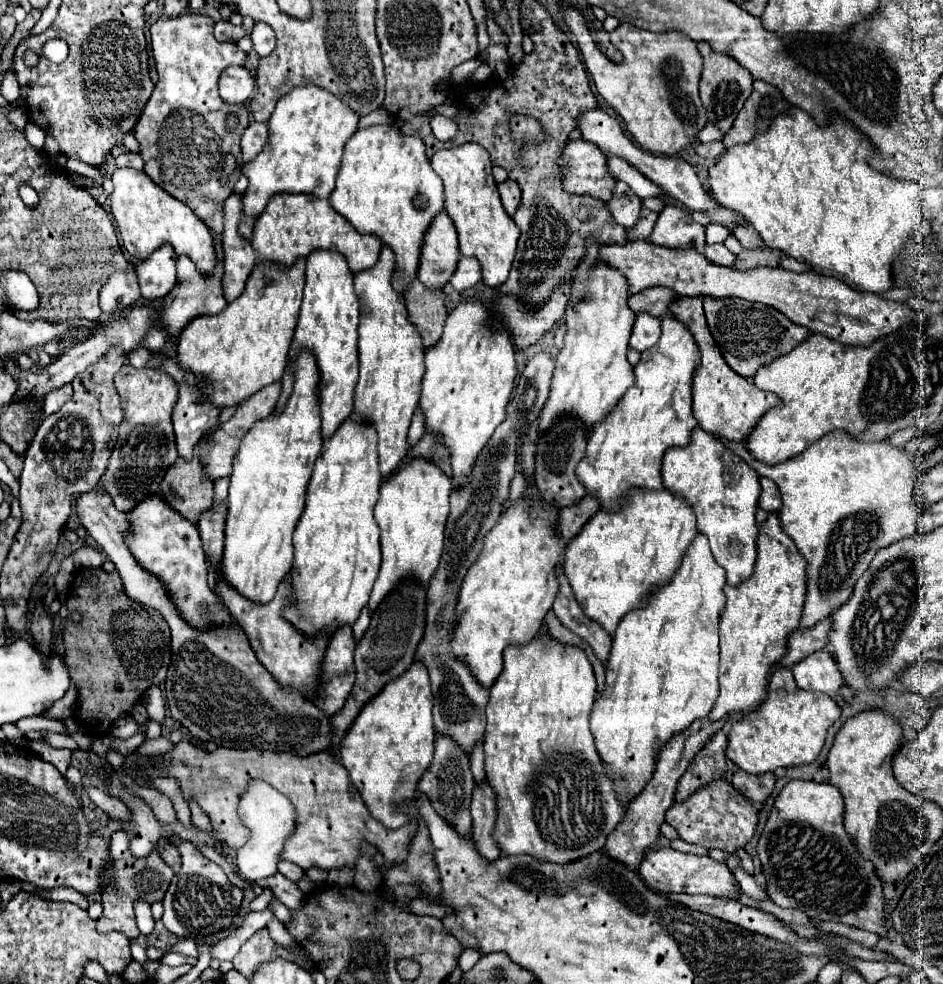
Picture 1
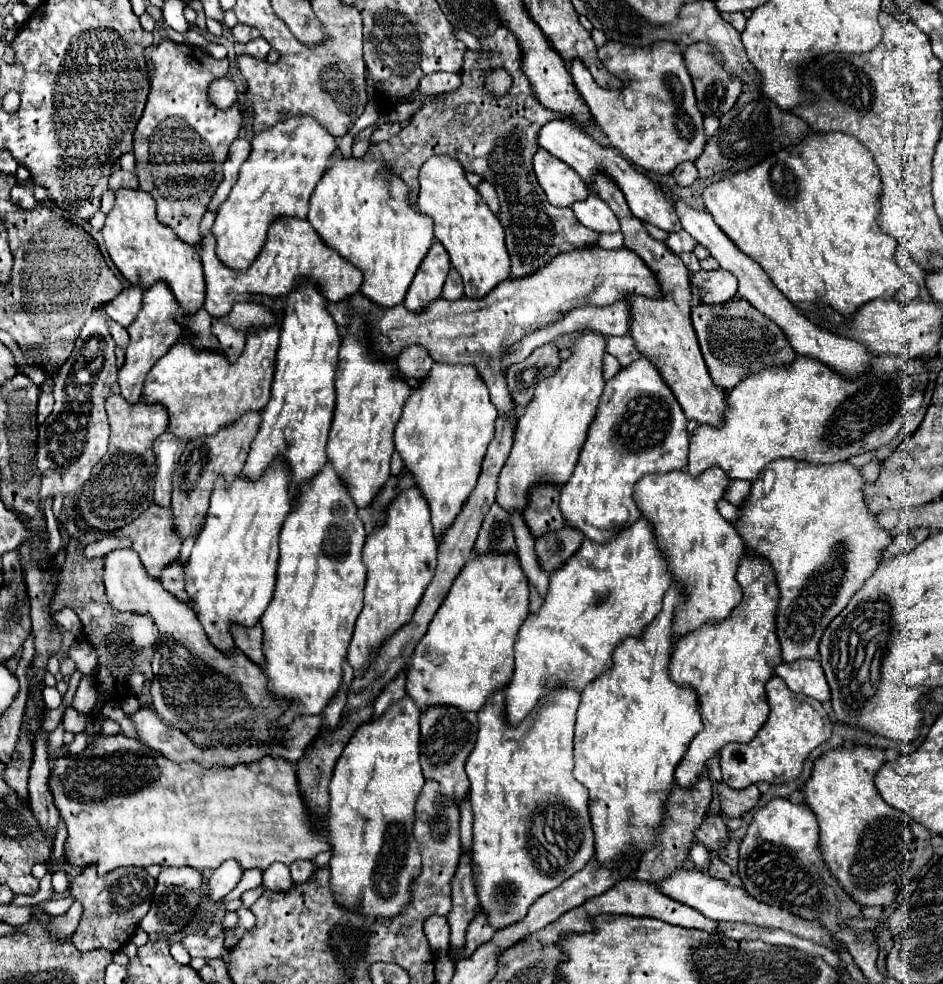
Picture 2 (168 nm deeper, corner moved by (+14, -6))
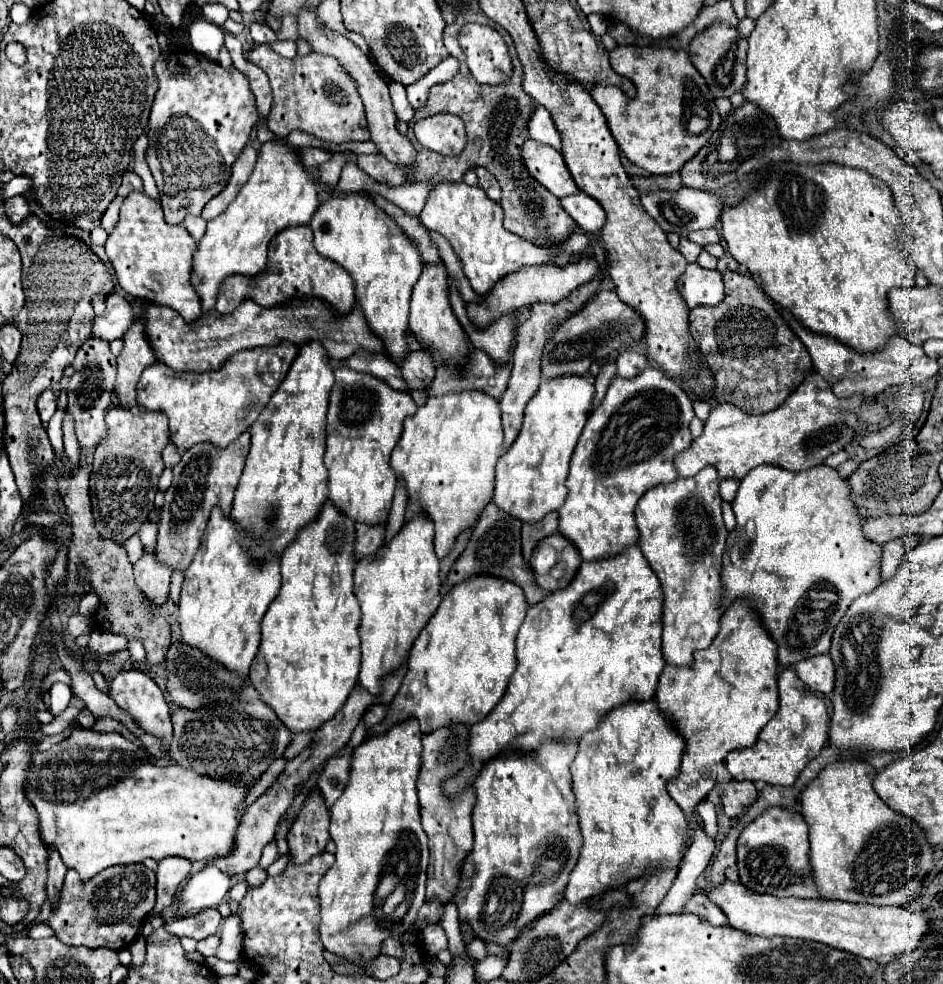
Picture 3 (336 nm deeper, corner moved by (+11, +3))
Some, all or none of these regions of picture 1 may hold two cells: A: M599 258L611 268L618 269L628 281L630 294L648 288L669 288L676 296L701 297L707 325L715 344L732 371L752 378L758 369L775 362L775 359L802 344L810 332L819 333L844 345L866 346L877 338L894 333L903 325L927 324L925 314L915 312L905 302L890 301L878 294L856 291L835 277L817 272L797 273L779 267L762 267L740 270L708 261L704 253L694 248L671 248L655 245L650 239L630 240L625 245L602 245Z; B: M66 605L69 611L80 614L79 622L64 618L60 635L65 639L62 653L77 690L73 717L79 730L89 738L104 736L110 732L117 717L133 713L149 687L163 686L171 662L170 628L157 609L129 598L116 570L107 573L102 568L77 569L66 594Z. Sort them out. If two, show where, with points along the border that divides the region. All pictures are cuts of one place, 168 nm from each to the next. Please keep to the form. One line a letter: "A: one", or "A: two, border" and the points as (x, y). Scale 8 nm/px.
A: two, border (702, 298), (705, 295), (718, 298), (733, 296), (768, 304), (810, 331)
B: one

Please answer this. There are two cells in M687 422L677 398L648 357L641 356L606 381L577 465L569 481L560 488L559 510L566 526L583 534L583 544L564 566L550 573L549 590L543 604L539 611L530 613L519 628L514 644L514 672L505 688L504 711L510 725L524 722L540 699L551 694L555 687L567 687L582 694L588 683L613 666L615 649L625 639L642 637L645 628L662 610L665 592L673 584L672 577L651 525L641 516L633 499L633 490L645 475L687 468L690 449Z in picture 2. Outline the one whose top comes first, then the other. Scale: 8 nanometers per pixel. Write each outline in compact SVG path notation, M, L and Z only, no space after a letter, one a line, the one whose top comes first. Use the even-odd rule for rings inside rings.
M641 356L606 381L599 408L569 481L560 488L559 510L566 526L603 545L641 518L633 490L645 475L687 468L688 419L648 357Z
M643 517L609 543L600 545L584 538L581 548L564 566L550 573L549 590L536 613L530 613L517 634L514 644L514 672L505 688L504 711L510 725L524 722L540 699L555 687L567 687L582 694L588 683L610 670L613 652L625 639L640 638L662 610L665 592L673 584L667 562L659 551L650 523Z

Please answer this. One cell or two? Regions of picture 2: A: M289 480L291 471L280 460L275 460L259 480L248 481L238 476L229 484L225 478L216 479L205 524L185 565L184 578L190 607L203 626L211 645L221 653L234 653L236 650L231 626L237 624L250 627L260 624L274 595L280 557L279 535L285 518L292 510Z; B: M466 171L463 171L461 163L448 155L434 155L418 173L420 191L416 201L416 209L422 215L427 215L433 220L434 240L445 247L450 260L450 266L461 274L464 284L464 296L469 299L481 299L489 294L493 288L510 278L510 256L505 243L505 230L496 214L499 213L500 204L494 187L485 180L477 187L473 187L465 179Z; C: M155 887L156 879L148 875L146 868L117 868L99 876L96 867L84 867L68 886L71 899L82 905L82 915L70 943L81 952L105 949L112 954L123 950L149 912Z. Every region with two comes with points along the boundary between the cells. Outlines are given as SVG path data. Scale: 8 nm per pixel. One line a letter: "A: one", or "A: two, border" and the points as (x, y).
A: one
B: two, border (476, 187), (484, 203), (495, 214)
C: one

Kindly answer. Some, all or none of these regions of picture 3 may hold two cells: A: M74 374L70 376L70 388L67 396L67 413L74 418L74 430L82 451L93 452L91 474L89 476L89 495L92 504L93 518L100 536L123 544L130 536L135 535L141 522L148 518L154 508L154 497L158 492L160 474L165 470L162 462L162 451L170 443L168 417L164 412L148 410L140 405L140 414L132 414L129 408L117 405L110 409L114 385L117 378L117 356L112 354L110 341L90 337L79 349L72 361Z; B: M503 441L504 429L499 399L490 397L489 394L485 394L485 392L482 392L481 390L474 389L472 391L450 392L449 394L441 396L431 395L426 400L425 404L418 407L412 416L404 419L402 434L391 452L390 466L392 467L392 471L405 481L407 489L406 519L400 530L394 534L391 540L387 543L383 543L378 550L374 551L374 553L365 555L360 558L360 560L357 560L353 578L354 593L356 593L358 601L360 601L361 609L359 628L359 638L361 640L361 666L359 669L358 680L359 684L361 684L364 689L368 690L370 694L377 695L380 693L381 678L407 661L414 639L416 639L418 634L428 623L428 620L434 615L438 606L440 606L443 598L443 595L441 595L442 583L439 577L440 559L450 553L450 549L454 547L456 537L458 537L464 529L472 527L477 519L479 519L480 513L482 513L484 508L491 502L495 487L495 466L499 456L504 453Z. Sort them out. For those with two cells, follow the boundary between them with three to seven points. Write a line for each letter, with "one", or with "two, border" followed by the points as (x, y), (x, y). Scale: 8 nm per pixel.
A: two, border (109, 409), (104, 416), (107, 426), (106, 437), (92, 451)
B: two, border (406, 519), (419, 510), (422, 510), (430, 518), (434, 527), (433, 548), (439, 559)

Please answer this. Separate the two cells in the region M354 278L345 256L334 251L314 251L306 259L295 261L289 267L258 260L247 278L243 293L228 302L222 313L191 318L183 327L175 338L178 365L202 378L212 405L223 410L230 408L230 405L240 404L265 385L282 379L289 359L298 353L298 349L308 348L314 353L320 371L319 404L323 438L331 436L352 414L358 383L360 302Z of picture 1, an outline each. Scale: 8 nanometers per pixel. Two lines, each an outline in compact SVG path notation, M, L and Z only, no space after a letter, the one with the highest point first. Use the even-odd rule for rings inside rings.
M314 251L305 260L304 295L289 355L295 356L301 348L308 348L315 355L320 371L319 404L324 438L338 430L354 408L360 302L354 286L355 275L344 255L334 251Z
M258 260L243 293L222 313L191 318L175 338L178 365L202 378L215 408L240 404L265 385L279 381L289 366L289 350L297 326L306 280L306 260L285 267Z

